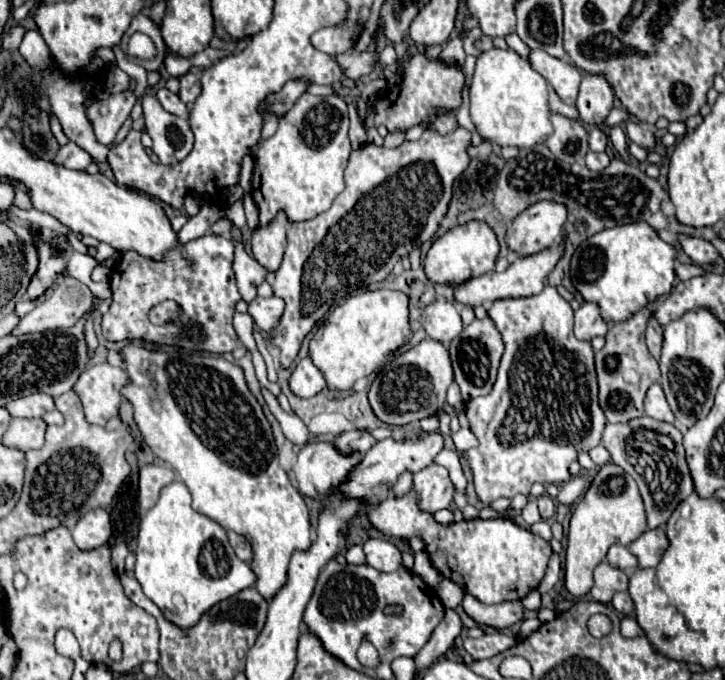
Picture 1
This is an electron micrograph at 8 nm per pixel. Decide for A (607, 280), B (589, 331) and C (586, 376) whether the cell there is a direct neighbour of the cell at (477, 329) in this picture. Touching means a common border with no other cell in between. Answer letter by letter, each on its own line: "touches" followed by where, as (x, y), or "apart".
A: apart
B: apart
C: touches (499, 361)

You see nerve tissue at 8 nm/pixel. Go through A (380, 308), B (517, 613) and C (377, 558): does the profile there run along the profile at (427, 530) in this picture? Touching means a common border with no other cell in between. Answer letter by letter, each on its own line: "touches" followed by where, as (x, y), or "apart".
A: apart
B: touches (489, 603)
C: touches (388, 538)

